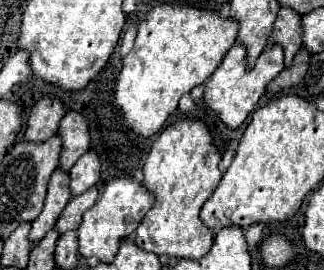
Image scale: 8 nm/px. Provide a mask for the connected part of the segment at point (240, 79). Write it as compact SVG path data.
M235 44L223 58L223 62L219 64L219 68L213 72L211 80L205 84L205 92L203 92L203 102L217 112L217 116L221 118L221 122L227 128L239 128L245 118L249 116L249 112L257 106L259 98L265 94L267 84L283 70L283 50L281 48L265 48L263 54L257 58L257 64L251 72L247 72L243 68L243 48L239 48L239 44Z

